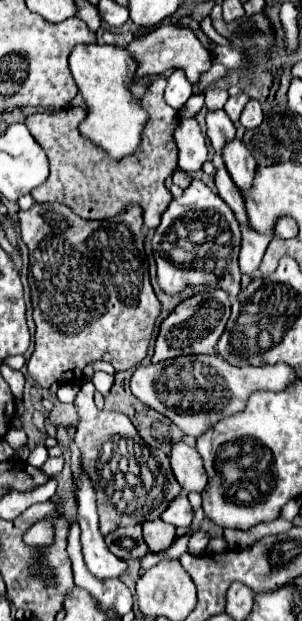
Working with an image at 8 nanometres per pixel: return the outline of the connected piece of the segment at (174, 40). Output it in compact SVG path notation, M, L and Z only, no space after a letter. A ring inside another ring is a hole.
M162 24L160 28L152 30L150 34L144 34L140 38L134 38L128 44L128 52L132 52L132 58L136 60L136 80L144 76L156 76L164 74L166 70L184 70L188 80L196 84L204 72L210 70L212 58L210 52L200 44L196 34L190 28L178 26L178 24Z

